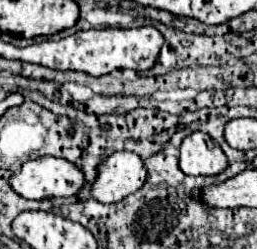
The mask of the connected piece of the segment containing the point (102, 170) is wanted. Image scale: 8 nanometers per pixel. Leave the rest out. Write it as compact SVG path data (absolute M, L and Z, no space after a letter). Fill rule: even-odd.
M115 151L97 167L91 197L101 203L117 203L145 183L143 159L129 151Z

